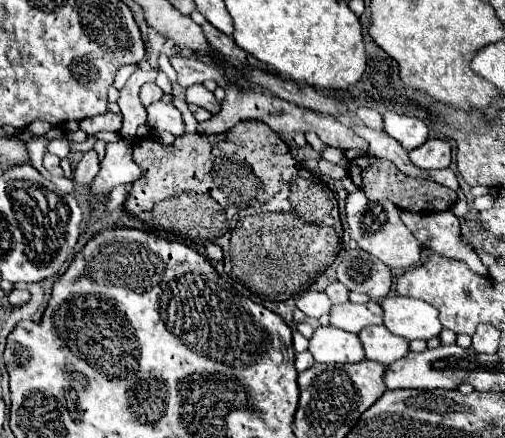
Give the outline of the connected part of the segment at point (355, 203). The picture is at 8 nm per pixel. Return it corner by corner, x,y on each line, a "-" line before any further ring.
360,191
350,193
348,199
346,199
346,215
348,215
348,217
350,217
350,215
356,215
358,211
364,209
366,203
368,203
368,199
364,197
364,193
360,193

